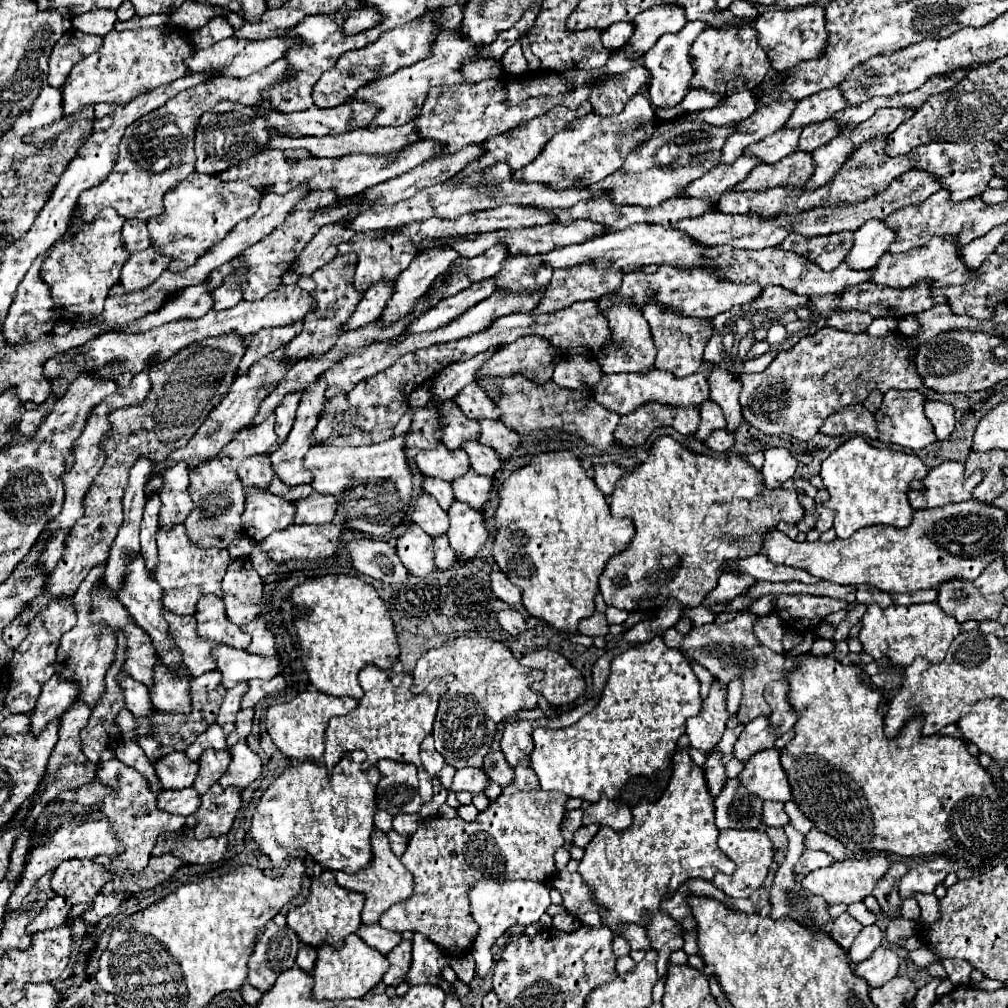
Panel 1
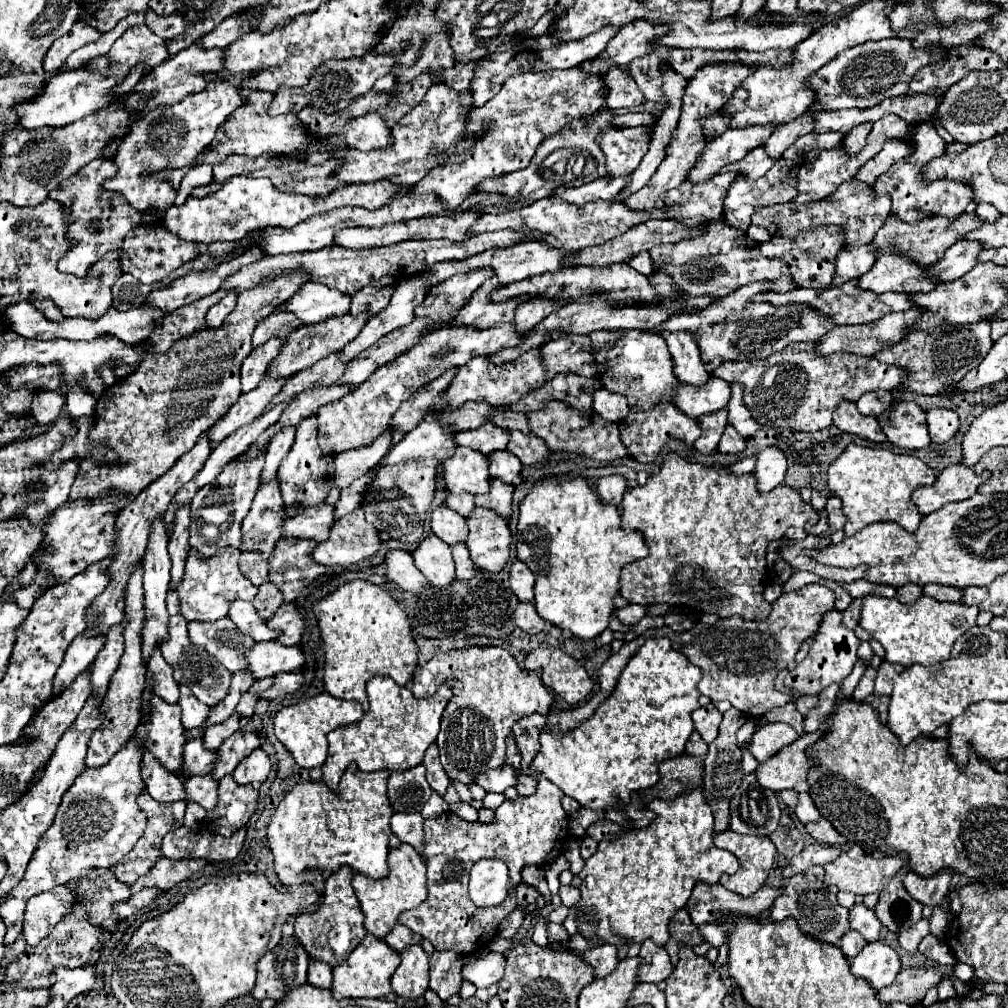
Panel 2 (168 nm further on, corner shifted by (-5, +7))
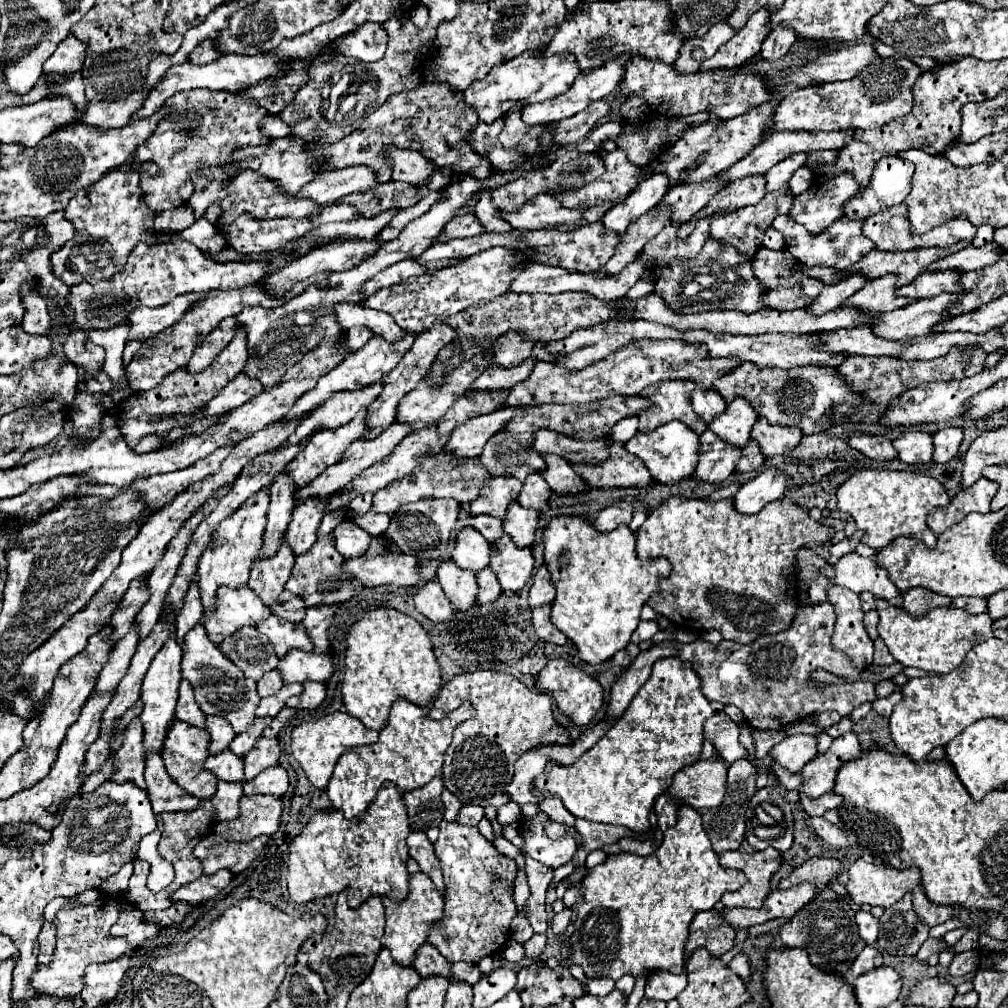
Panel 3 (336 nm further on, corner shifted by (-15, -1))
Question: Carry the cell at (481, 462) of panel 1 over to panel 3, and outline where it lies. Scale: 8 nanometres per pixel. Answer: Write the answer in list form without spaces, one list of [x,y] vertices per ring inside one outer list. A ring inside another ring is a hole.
[[[533,472],[527,476],[527,480],[523,482],[523,490],[517,498],[517,502],[523,508],[533,508],[533,510],[541,510],[547,504],[547,498],[551,494],[551,488],[547,486],[547,482],[541,478],[541,474]]]

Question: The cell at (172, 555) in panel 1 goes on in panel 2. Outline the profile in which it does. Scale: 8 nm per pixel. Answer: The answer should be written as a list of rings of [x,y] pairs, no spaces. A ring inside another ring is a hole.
[[[225,548],[213,558],[197,558],[195,550],[189,550],[189,558],[185,564],[185,578],[181,586],[177,586],[177,594],[181,600],[181,614],[189,622],[215,622],[227,616],[229,604],[233,600],[251,602],[257,594],[257,588],[237,570],[239,550]]]

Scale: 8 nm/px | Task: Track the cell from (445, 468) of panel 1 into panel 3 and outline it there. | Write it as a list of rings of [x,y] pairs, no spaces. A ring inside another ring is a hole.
[[[489,476],[489,480],[483,482],[483,494],[479,494],[479,498],[469,504],[471,506],[471,514],[489,514],[489,516],[495,516],[495,518],[503,518],[507,506],[513,500],[517,500],[519,490],[521,490],[521,482],[517,478],[511,478],[511,476],[495,478],[495,476]]]

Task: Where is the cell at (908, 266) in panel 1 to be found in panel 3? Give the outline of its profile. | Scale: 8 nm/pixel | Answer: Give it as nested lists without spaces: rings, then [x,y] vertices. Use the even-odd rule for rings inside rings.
[[[887,274],[883,278],[875,278],[875,282],[867,282],[861,290],[847,298],[845,306],[855,306],[869,312],[891,312],[907,306],[909,298],[895,296],[895,290],[897,290],[895,276]]]

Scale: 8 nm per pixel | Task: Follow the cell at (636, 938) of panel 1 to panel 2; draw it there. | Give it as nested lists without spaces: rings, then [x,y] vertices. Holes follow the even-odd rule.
[[[645,940],[645,944],[641,944],[641,948],[643,950],[639,952],[641,966],[637,970],[637,982],[657,984],[657,982],[665,980],[673,972],[673,964],[671,964],[665,948],[655,946],[649,940]]]

